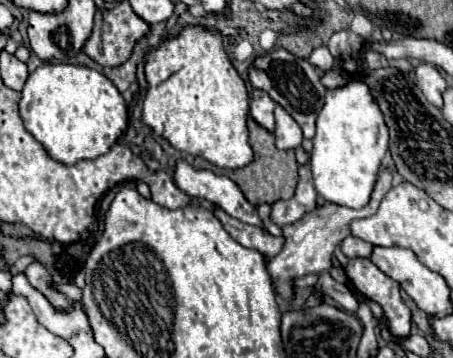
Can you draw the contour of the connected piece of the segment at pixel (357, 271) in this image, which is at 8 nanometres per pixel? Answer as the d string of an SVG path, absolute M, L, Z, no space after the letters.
M352 258L346 266L346 274L354 282L358 292L382 306L384 314L390 320L390 332L400 338L406 338L410 334L412 318L408 306L400 298L400 286L376 264L362 258Z

